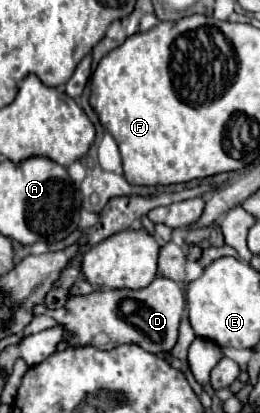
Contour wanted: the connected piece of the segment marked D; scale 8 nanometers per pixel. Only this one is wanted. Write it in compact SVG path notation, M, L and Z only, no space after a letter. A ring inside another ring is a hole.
M155 278L147 288L141 290L97 290L89 296L73 296L71 300L65 302L65 306L51 310L51 316L65 326L65 336L63 340L69 342L69 346L95 346L95 348L103 348L103 350L111 350L115 346L121 344L137 344L147 352L159 354L163 350L171 350L177 344L177 334L179 334L179 324L183 318L183 310L185 310L185 296L179 284L175 284L169 278ZM123 300L133 300L135 306L127 312L121 314L121 302Z

